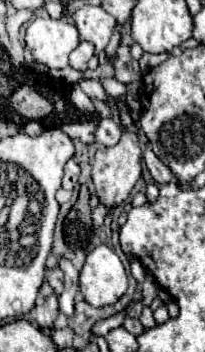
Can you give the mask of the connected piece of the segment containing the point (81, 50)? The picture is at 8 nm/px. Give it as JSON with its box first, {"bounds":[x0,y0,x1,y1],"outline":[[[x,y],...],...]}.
{"bounds":[69,42,95,70],"outline":[[[81,42],[69,56],[69,64],[75,70],[87,70],[89,58],[95,54],[95,46],[91,42]]]}

